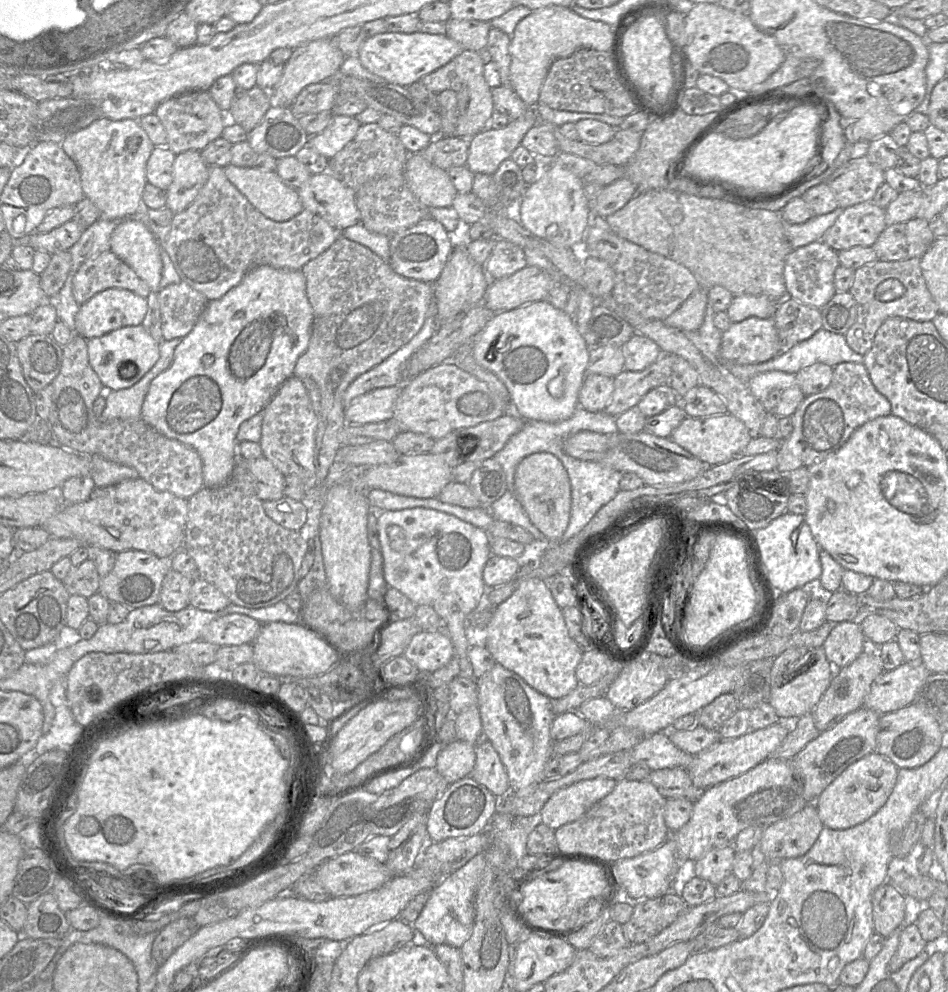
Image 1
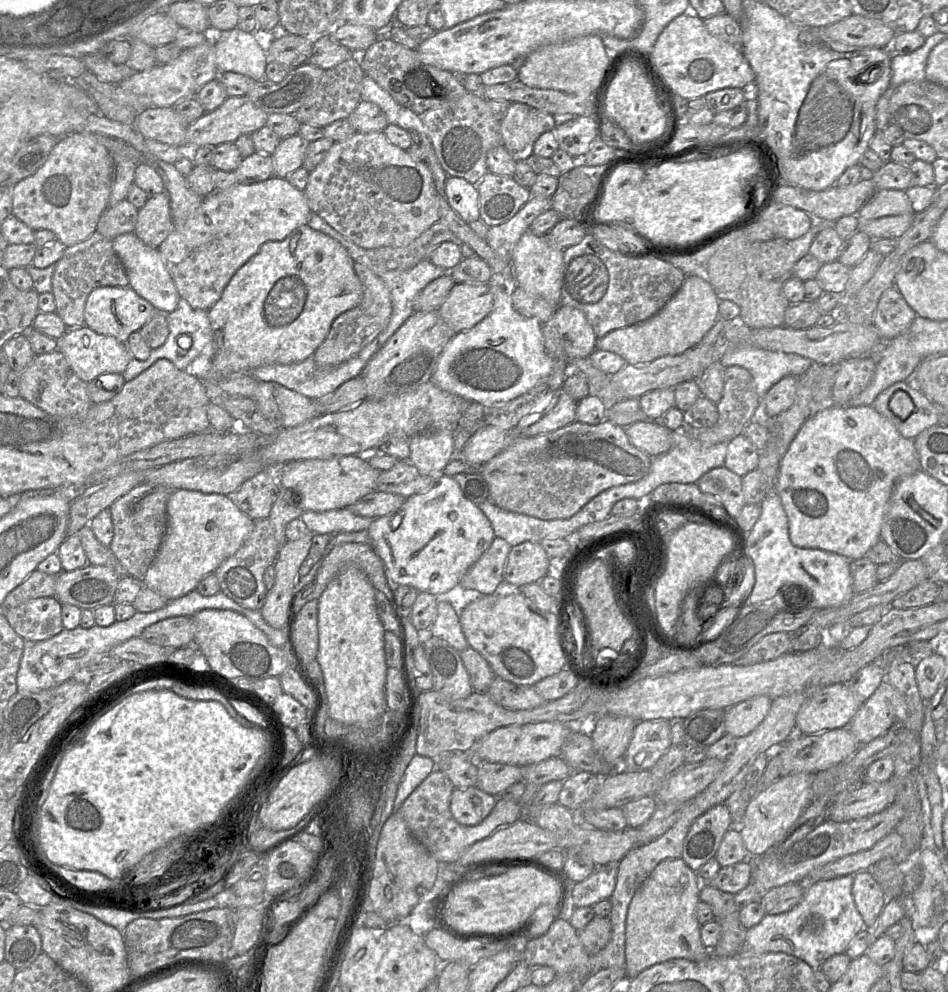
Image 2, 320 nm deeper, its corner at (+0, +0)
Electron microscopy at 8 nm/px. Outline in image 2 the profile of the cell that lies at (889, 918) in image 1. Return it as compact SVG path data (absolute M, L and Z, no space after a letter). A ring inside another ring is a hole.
M867 870L853 875L852 896L867 928L874 927L885 904L882 887Z

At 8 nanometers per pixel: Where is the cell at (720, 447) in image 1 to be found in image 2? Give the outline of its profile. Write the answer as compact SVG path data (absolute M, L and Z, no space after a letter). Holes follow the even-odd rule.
M658 420L638 421L625 428L630 442L651 457L666 453L672 447L672 432Z

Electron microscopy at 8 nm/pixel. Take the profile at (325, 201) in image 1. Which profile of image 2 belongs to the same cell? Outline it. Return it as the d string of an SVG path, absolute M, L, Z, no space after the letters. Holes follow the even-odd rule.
M273 176L267 180L236 183L223 191L205 196L200 207L182 226L175 226L157 248L177 288L180 298L193 308L208 310L220 298L237 270L243 266L266 242L280 241L296 228L306 225L312 211L304 191L294 187L286 178Z

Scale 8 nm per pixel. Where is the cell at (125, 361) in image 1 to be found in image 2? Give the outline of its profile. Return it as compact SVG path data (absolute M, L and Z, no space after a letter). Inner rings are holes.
M87 326L69 328L58 340L57 350L64 355L73 372L86 383L104 373L122 374L132 359L127 342L124 344L115 337L98 334Z

